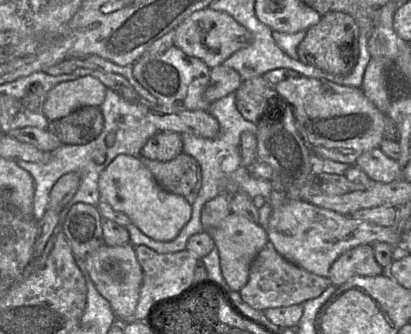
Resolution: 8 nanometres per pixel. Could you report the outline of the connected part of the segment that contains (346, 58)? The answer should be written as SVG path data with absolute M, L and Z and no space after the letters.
M328 12L319 22L311 26L298 46L301 62L314 66L332 75L348 75L359 57L359 29L355 20L343 12Z

